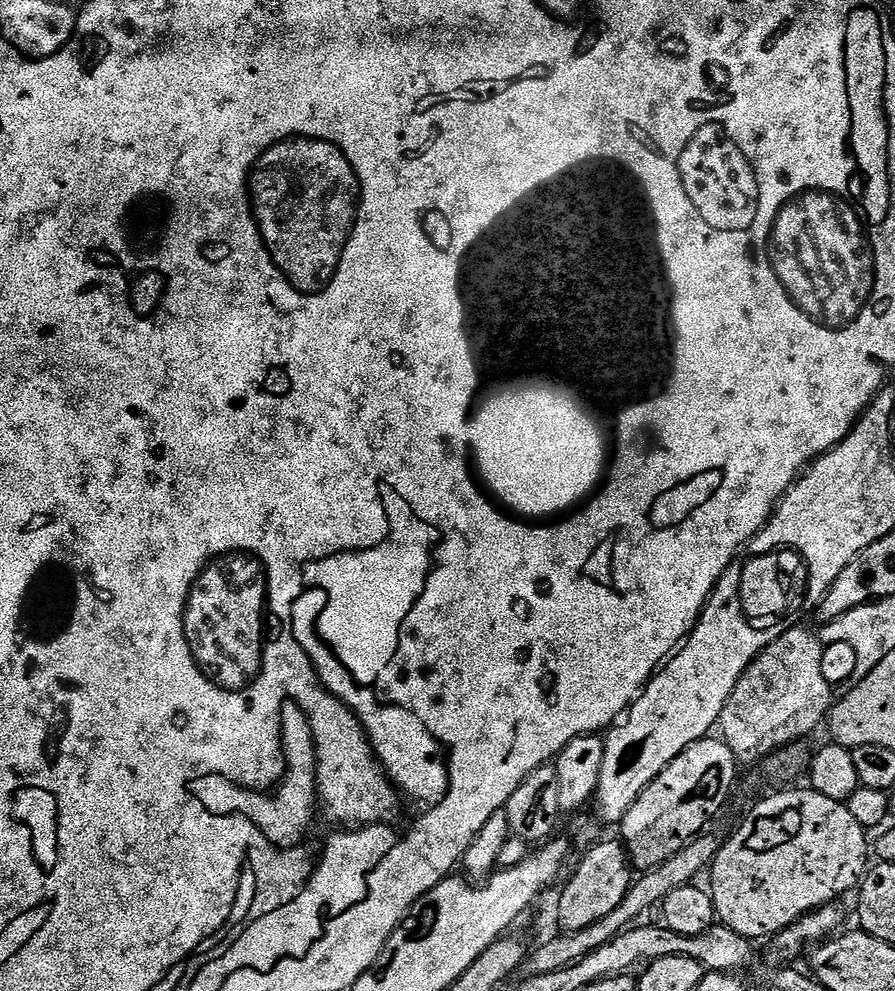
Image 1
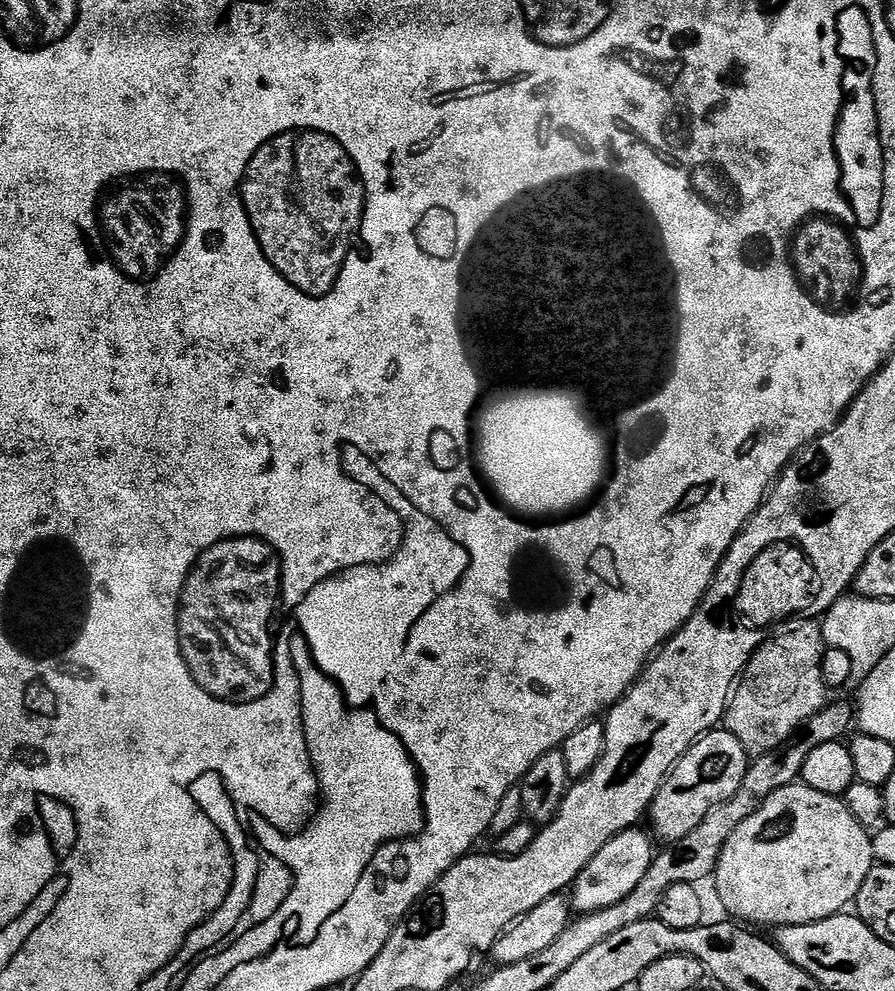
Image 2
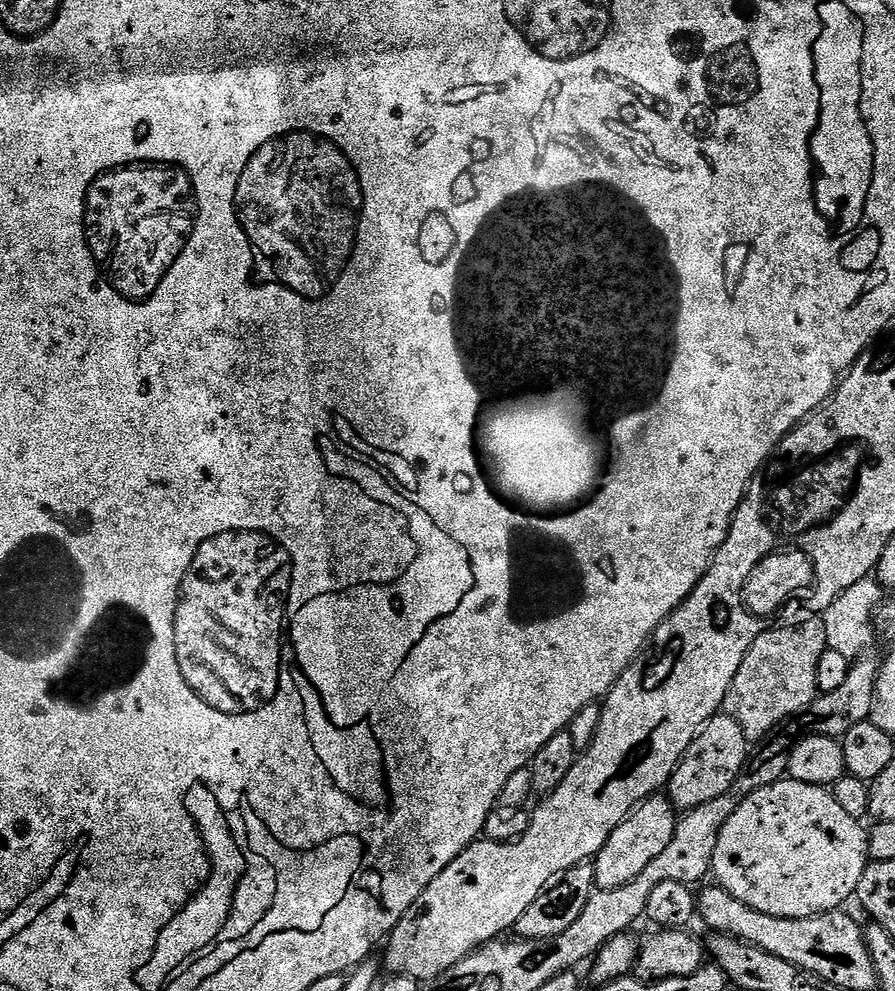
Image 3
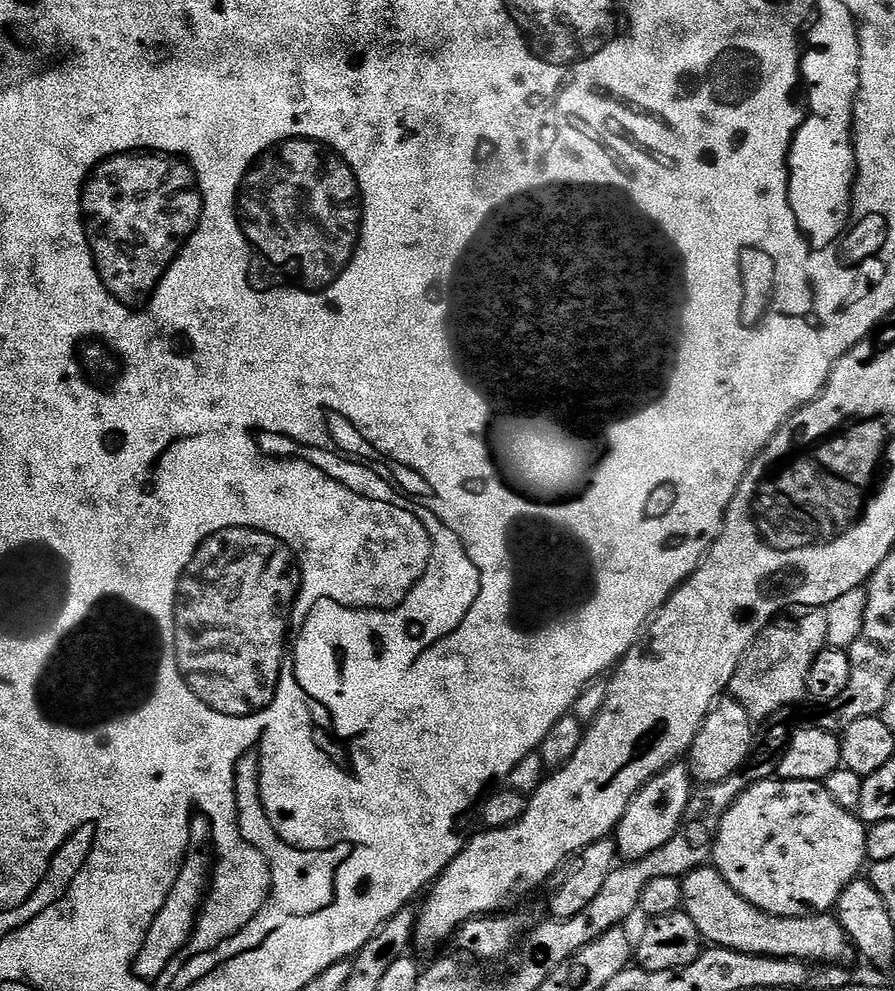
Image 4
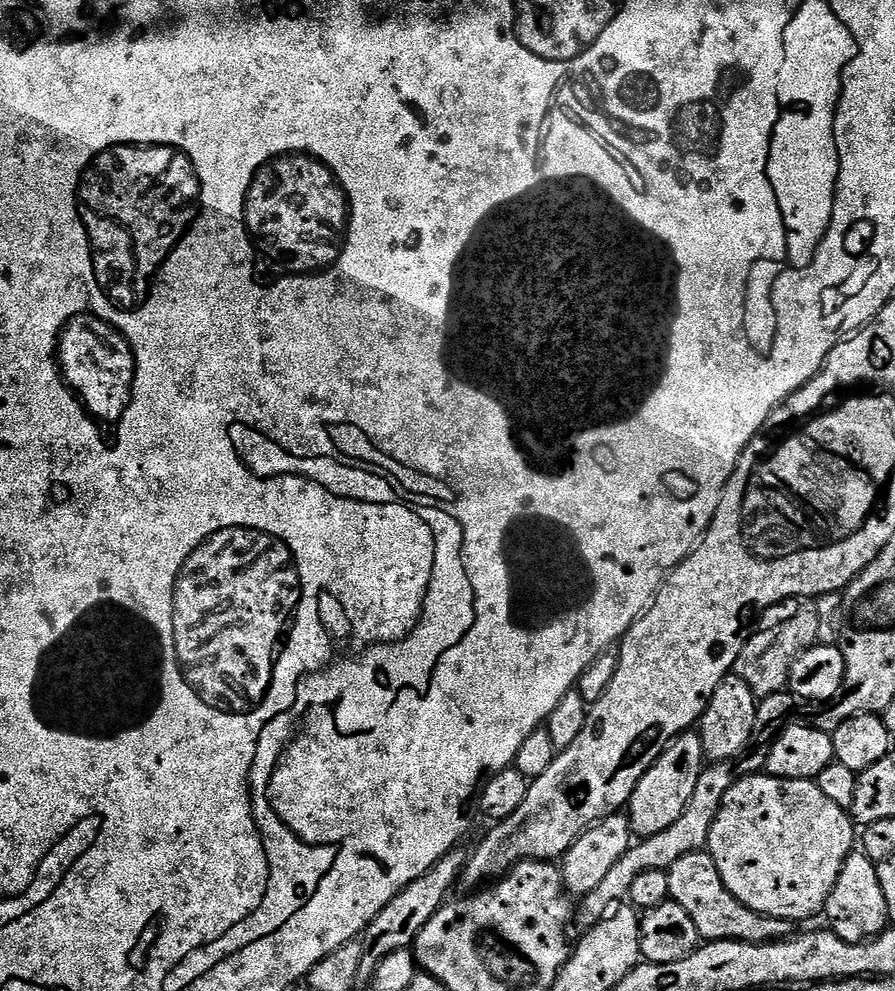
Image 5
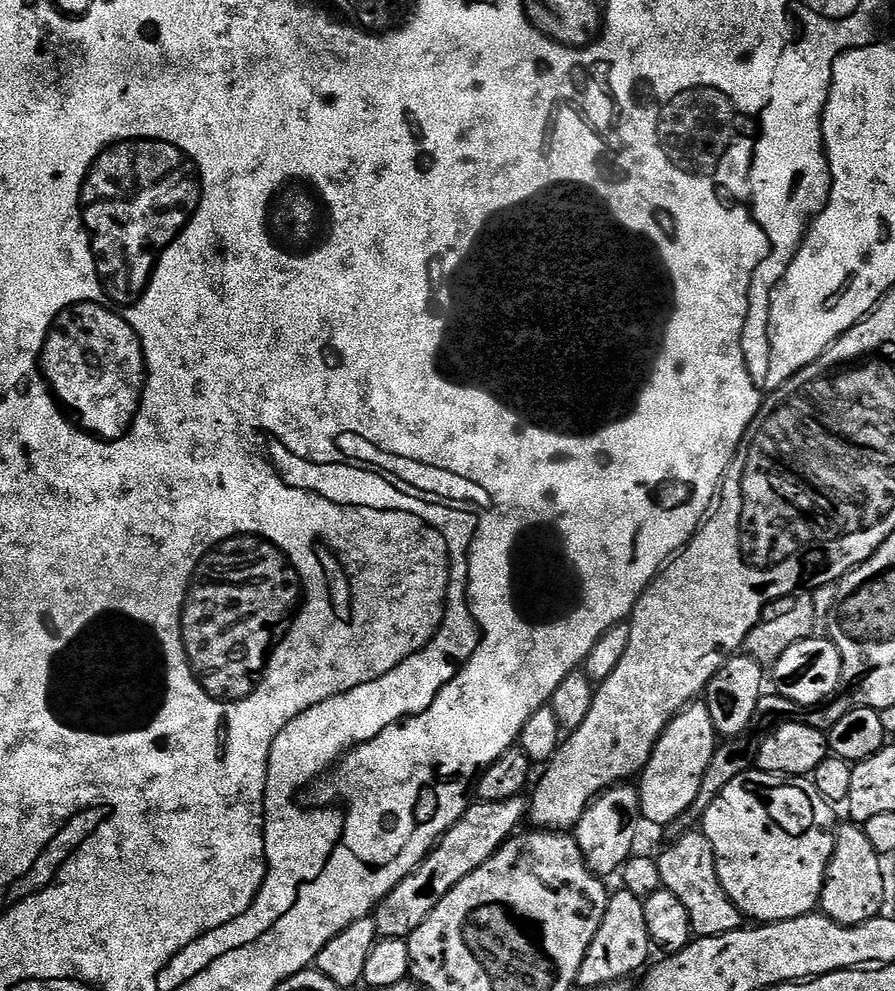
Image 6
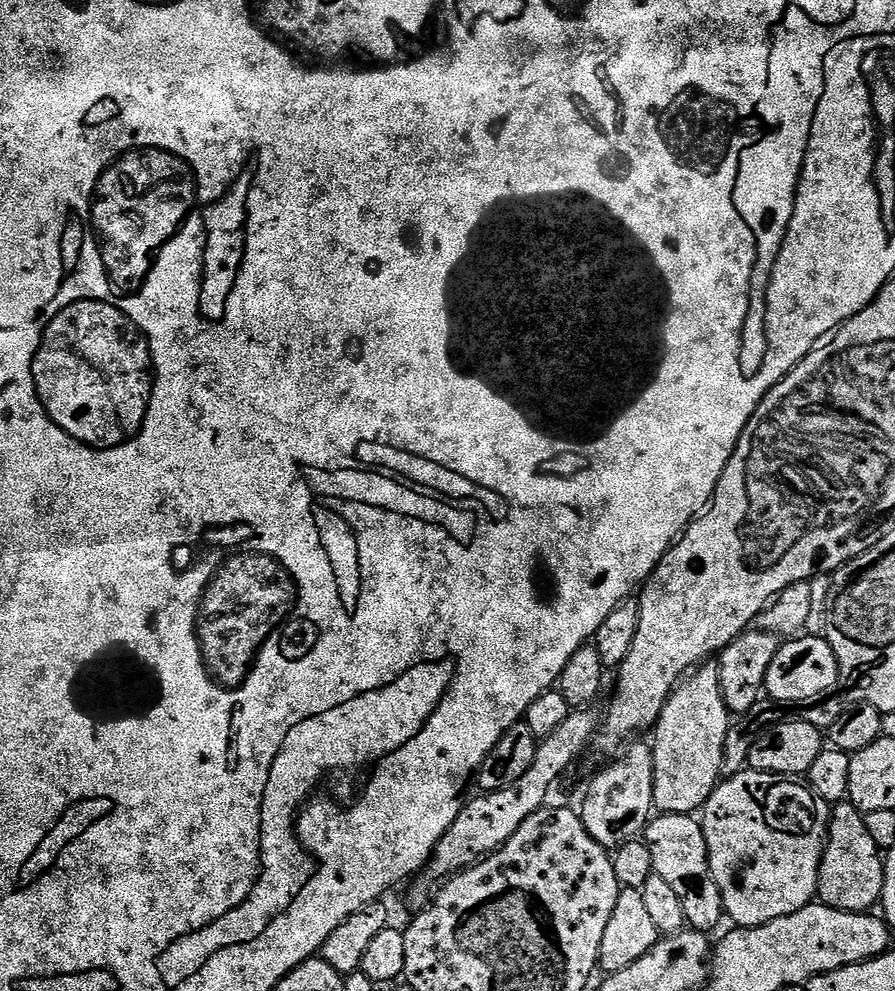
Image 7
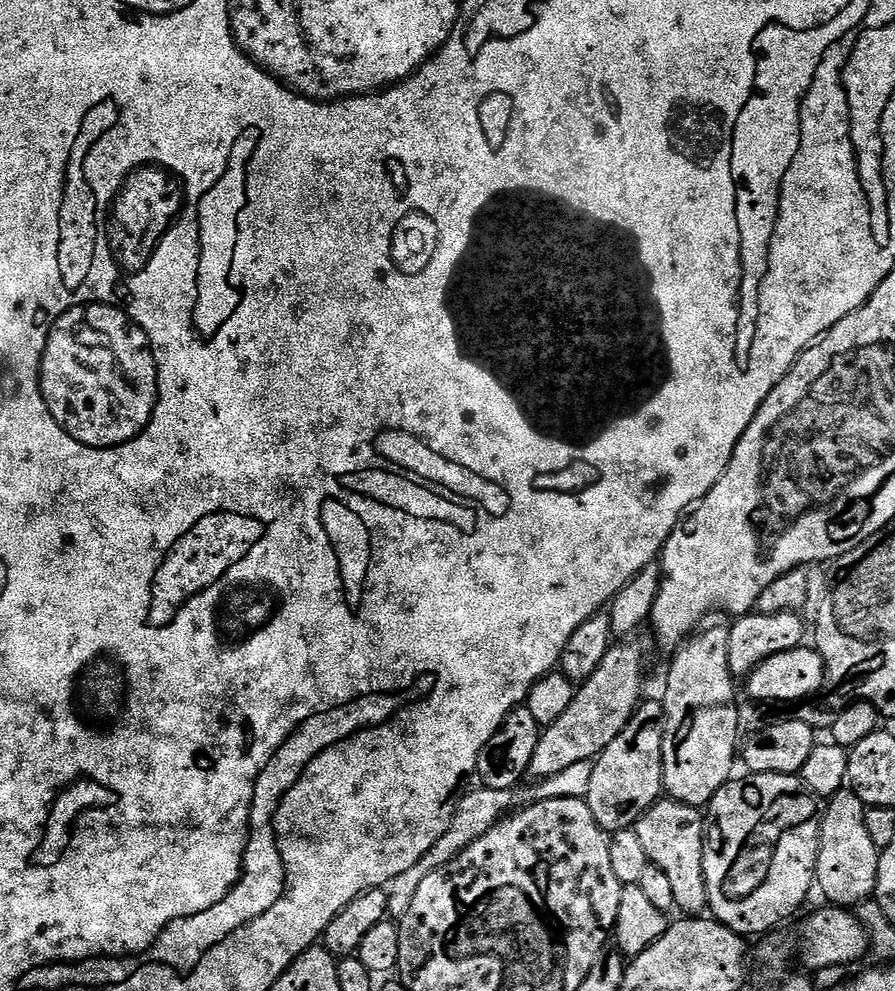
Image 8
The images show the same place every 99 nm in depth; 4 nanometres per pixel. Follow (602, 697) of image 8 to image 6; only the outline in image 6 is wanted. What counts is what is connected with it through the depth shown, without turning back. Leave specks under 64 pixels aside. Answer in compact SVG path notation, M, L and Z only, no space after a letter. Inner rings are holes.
M523 795L502 802L480 800L469 803L462 818L458 818L458 822L454 822L454 826L450 826L450 830L437 840L425 860L406 878L402 878L402 882L398 882L386 898L382 898L374 913L377 937L407 940L412 936L414 930L430 918L434 906L438 906L438 902L442 902L442 898L446 898L446 894L450 894L462 878L474 874L478 866L485 864L510 839L529 812L529 801Z

